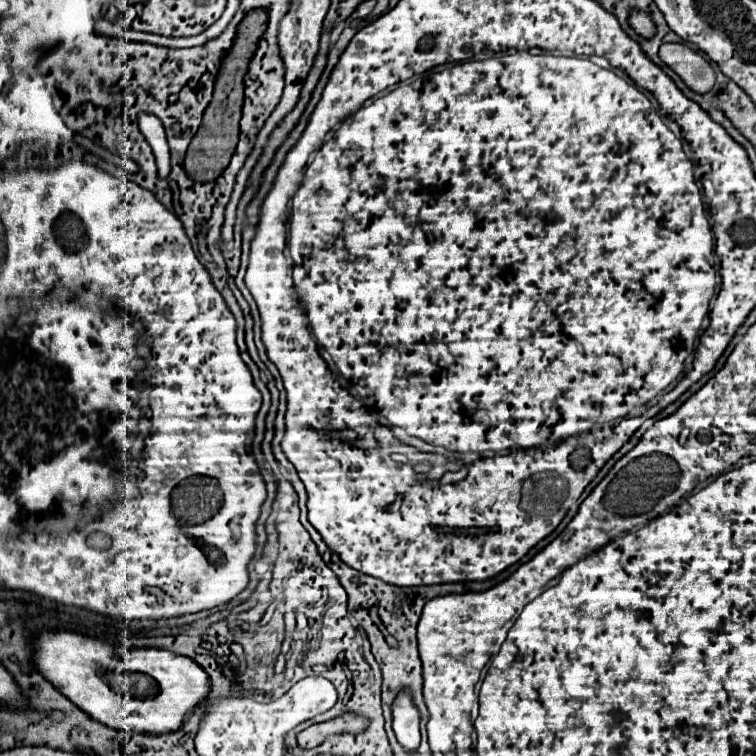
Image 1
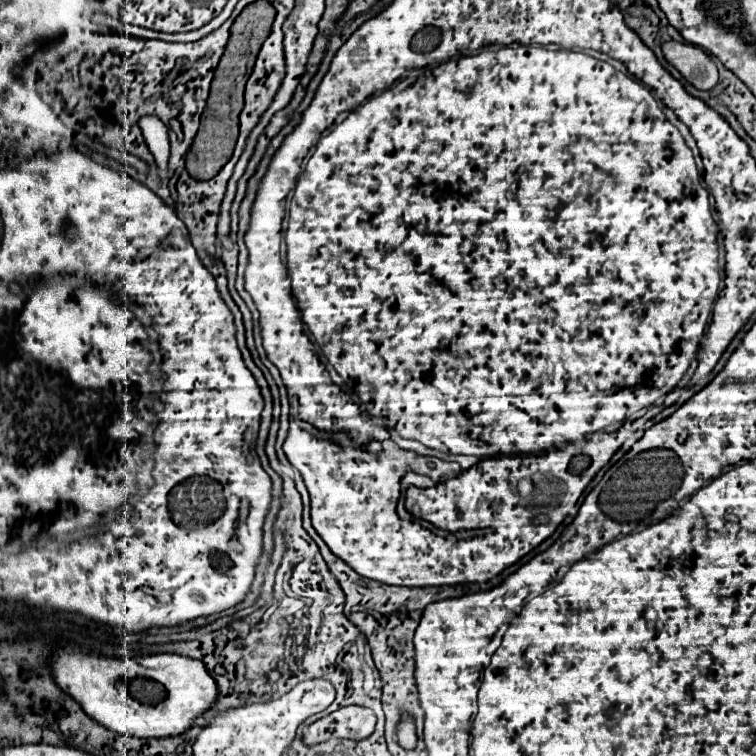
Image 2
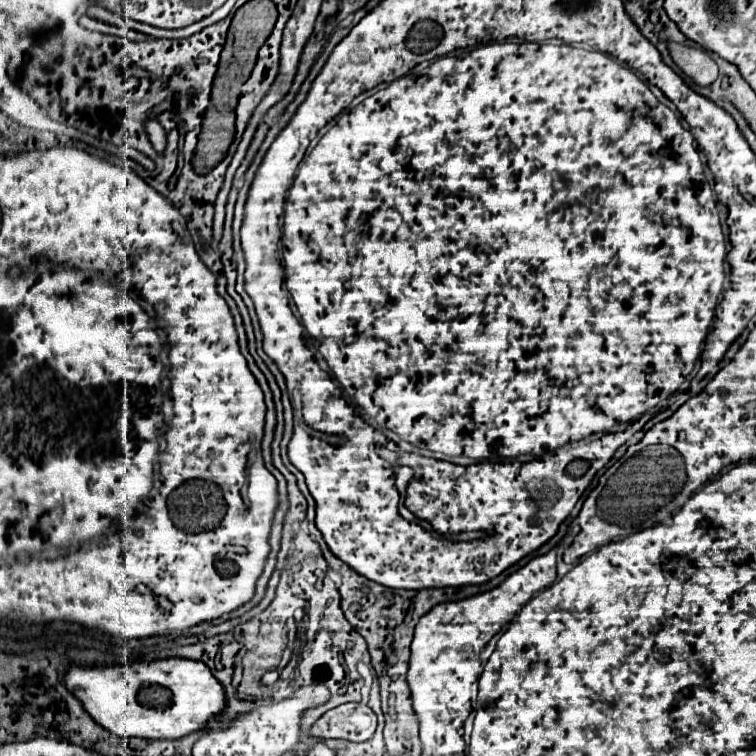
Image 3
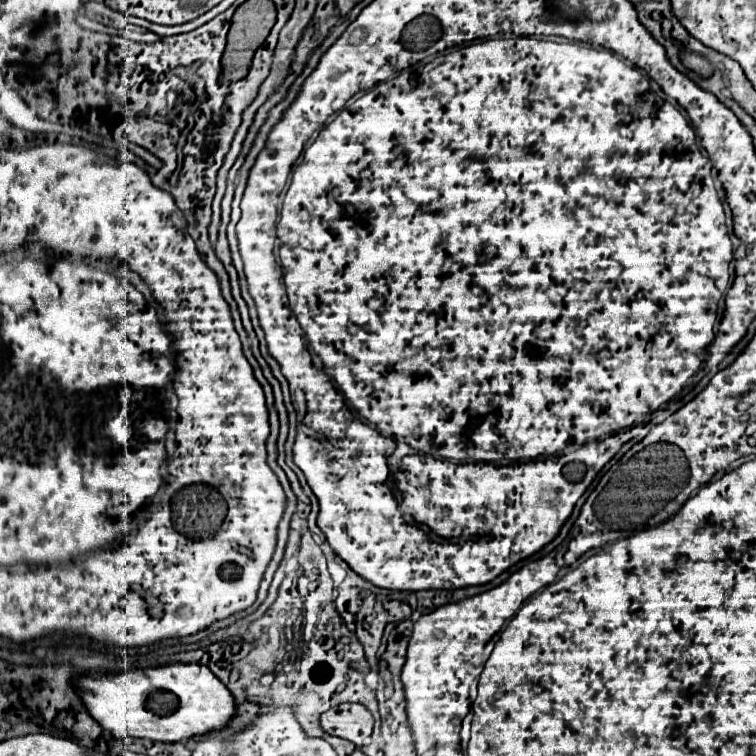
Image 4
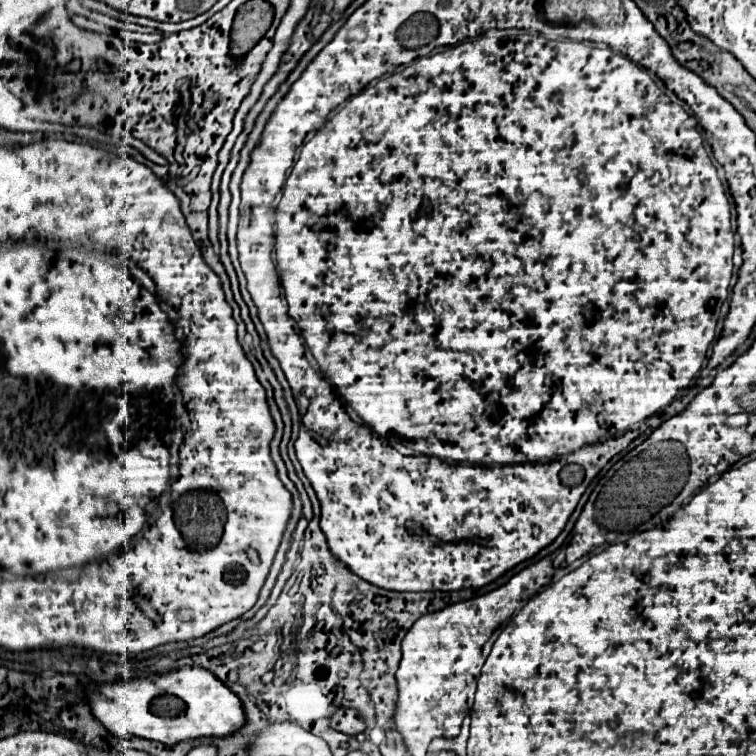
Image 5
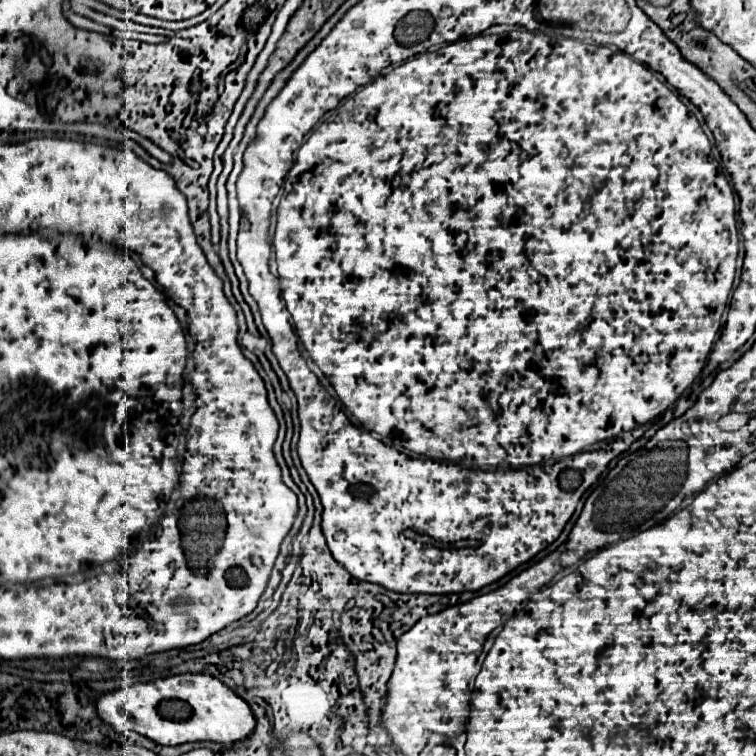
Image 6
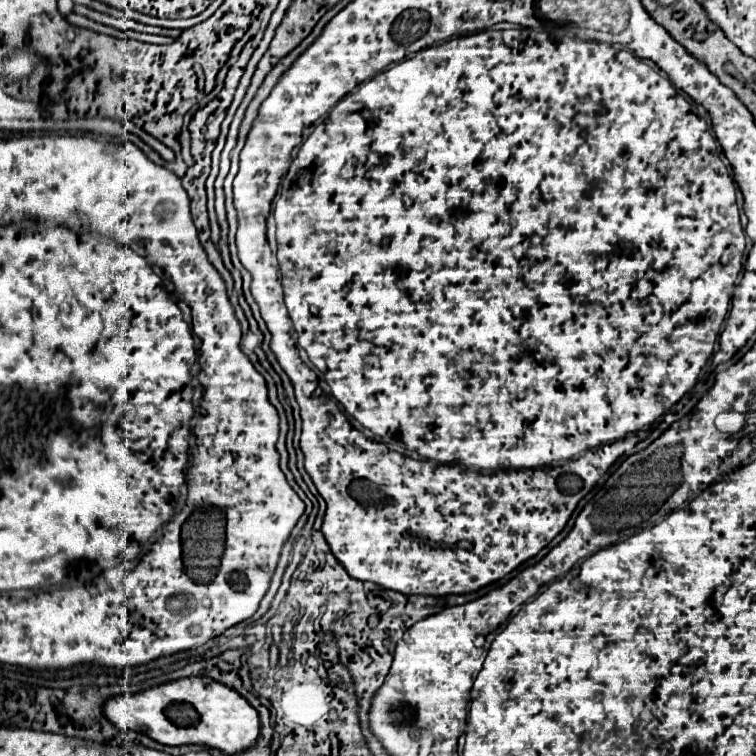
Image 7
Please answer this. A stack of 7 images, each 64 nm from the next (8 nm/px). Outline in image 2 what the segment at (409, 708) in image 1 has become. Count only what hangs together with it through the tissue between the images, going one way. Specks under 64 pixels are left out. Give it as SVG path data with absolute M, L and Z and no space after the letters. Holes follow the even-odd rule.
M404 716L402 722L400 722L400 726L398 726L398 742L404 748L410 750L410 748L416 746L416 740L418 740L418 736L416 736L416 730L414 730L414 722Z

